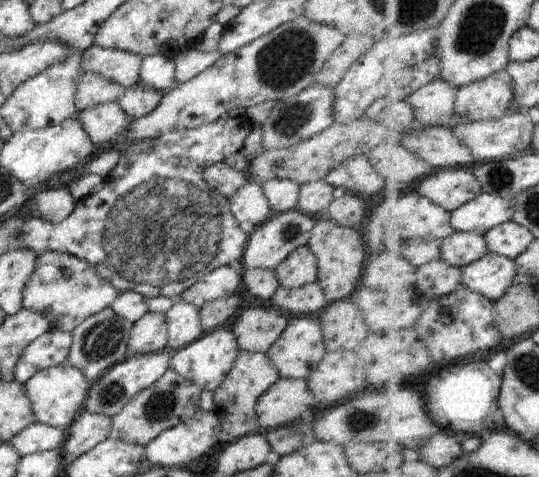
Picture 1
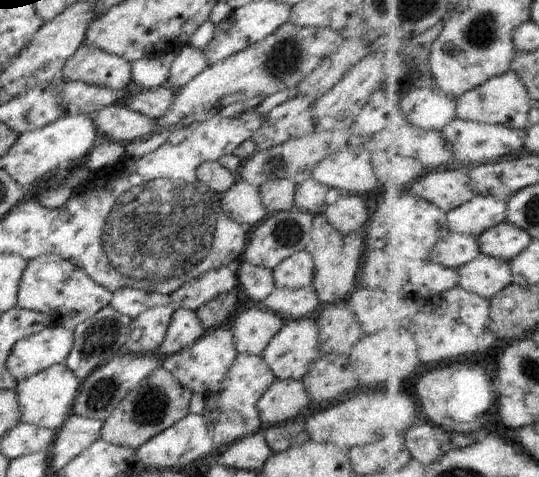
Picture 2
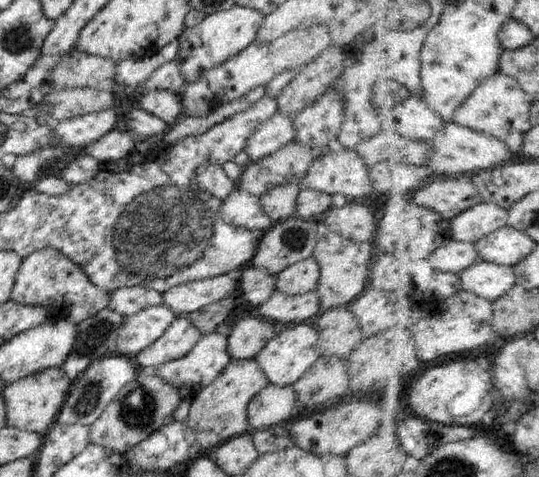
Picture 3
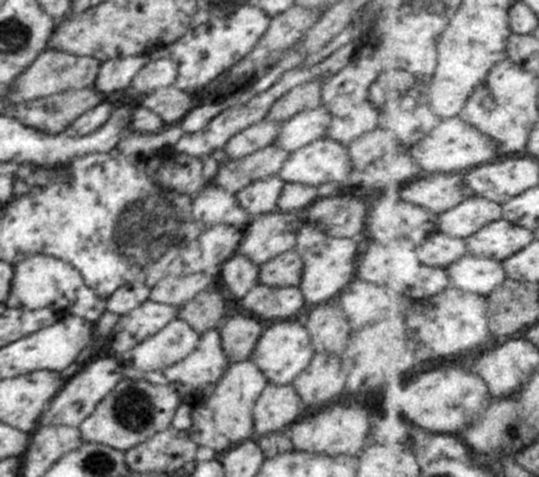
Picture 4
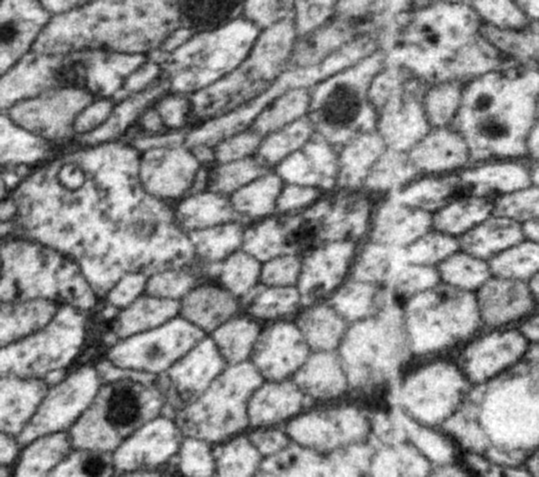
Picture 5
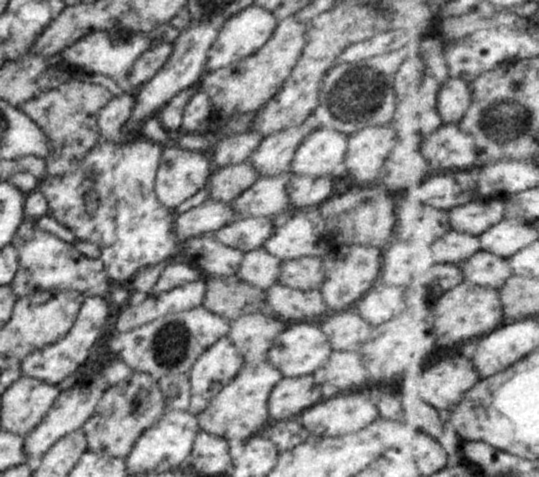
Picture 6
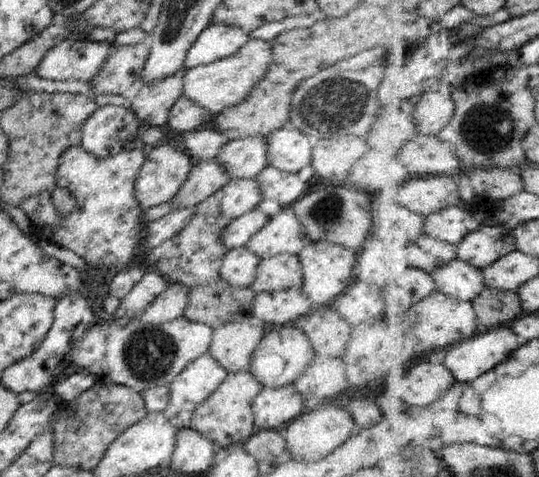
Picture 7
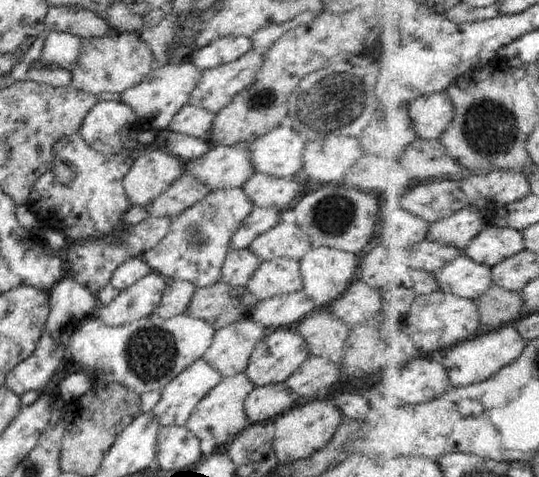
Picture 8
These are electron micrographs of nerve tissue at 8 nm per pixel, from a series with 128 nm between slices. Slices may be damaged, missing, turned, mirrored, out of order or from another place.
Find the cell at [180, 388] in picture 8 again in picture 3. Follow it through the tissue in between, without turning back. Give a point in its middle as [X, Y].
[191, 373]

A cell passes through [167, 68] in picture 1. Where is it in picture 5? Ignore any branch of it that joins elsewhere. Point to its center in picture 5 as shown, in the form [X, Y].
[105, 70]

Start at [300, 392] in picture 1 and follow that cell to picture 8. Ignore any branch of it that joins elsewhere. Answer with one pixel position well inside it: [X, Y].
[264, 404]

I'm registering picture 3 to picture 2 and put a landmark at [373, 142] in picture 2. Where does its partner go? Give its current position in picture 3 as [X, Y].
[372, 150]

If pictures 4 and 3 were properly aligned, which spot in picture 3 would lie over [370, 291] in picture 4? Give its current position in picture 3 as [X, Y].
[379, 298]

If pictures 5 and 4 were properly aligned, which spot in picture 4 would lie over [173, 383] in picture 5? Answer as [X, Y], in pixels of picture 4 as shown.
[175, 390]

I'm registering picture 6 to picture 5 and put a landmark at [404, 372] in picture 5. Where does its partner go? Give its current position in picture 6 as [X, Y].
[424, 365]

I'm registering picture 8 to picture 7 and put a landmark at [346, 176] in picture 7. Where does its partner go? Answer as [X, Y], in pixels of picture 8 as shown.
[346, 180]

